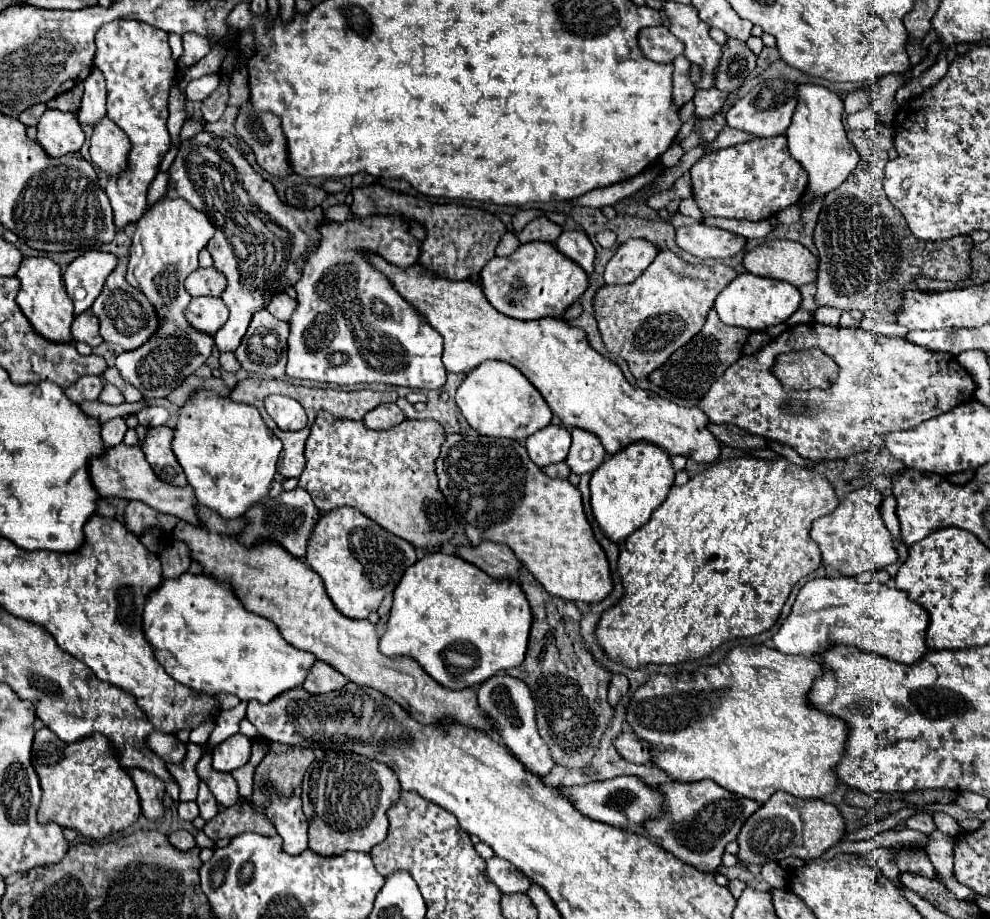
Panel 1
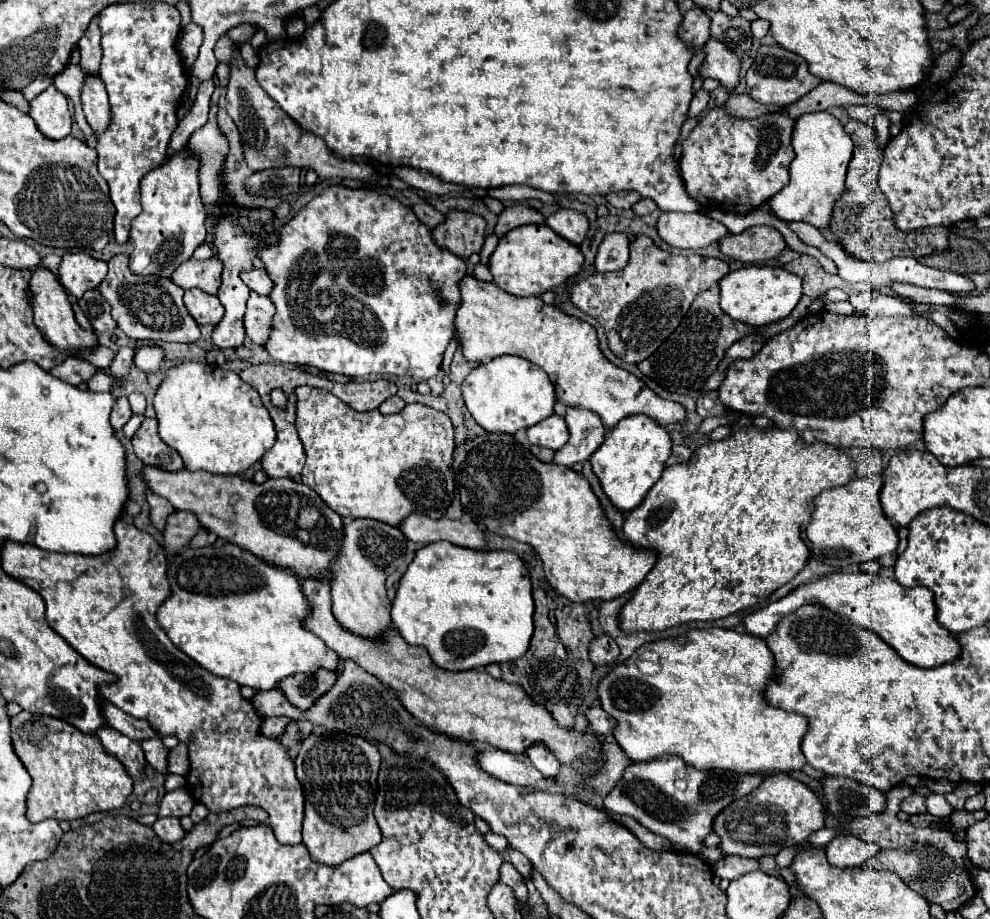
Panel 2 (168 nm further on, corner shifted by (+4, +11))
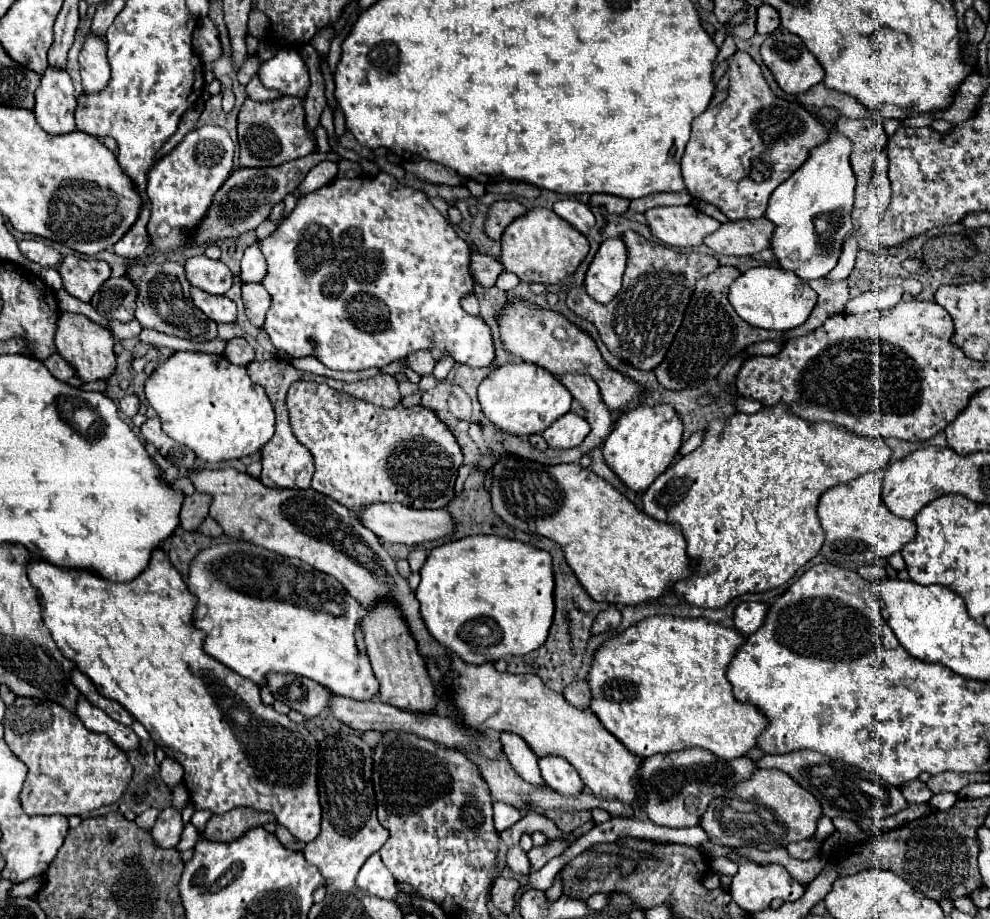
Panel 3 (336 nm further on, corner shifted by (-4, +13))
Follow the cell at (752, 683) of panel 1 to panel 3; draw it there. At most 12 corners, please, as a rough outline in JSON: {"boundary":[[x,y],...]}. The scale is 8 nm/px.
{"boundary":[[652,616],[590,708],[640,758],[746,756],[770,720],[726,678],[738,630]]}

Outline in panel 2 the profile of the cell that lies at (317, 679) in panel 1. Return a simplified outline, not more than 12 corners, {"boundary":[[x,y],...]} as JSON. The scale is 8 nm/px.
{"boundary":[[336,672],[294,674],[278,688],[308,710],[336,682]]}

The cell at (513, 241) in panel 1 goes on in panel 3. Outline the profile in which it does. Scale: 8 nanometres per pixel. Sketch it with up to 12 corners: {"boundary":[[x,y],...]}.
{"boundary":[[472,252],[472,276],[494,286],[502,264],[488,254]]}

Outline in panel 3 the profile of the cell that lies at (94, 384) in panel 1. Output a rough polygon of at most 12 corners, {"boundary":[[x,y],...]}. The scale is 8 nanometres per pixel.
{"boundary":[[60,354],[46,358],[44,366],[54,378],[68,382],[76,370]]}

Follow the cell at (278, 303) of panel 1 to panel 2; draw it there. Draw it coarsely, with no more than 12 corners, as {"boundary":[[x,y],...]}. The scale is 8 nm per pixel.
{"boundary":[[262,266],[242,270],[242,282],[262,296],[272,290],[272,280]]}

